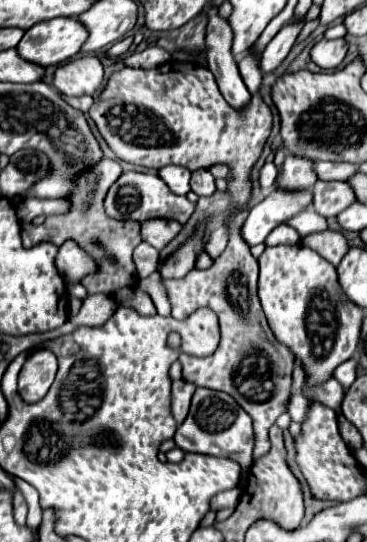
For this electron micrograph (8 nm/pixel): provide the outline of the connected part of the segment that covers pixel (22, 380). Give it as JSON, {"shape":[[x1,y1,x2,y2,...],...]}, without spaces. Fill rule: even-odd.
{"shape":[[45,348,35,350,27,358,27,362,25,362,25,366,19,374,19,394,21,394,21,398,29,404,39,402,47,394,49,386,53,384,55,374,57,374,55,354,51,350,45,350]]}

